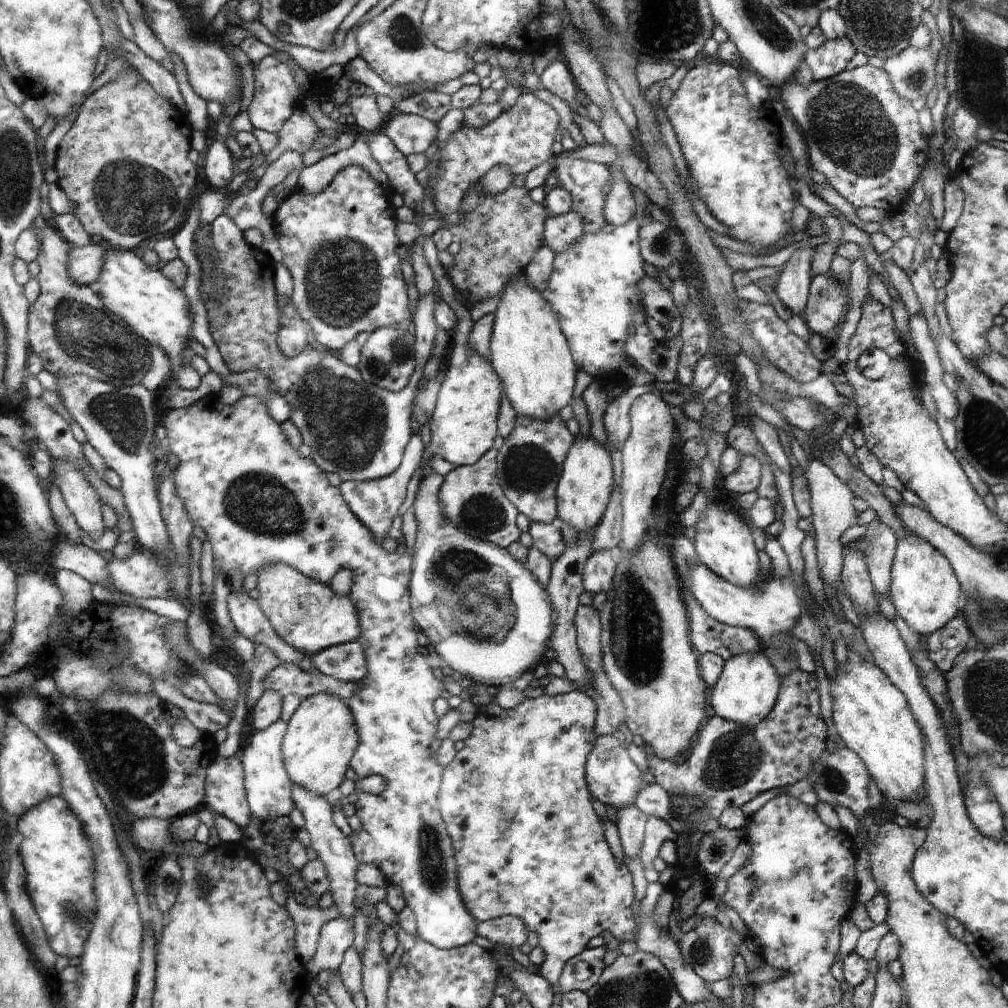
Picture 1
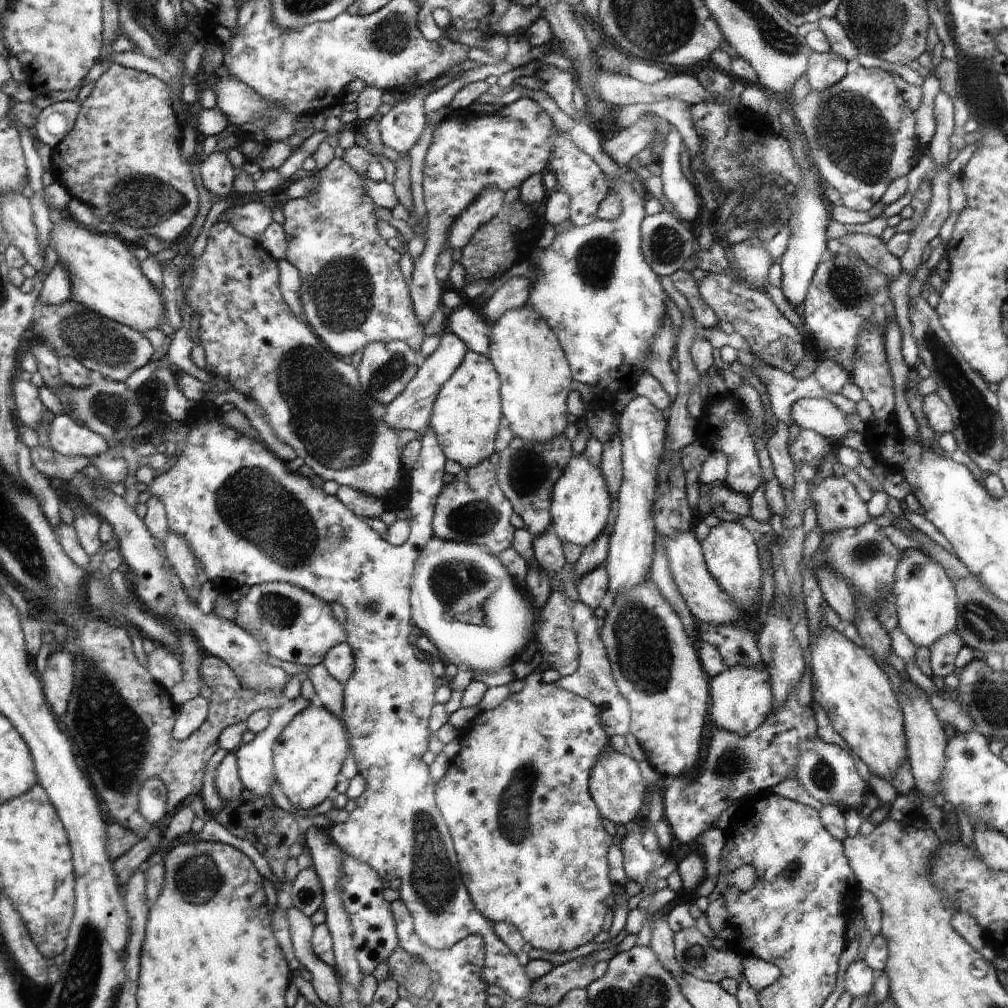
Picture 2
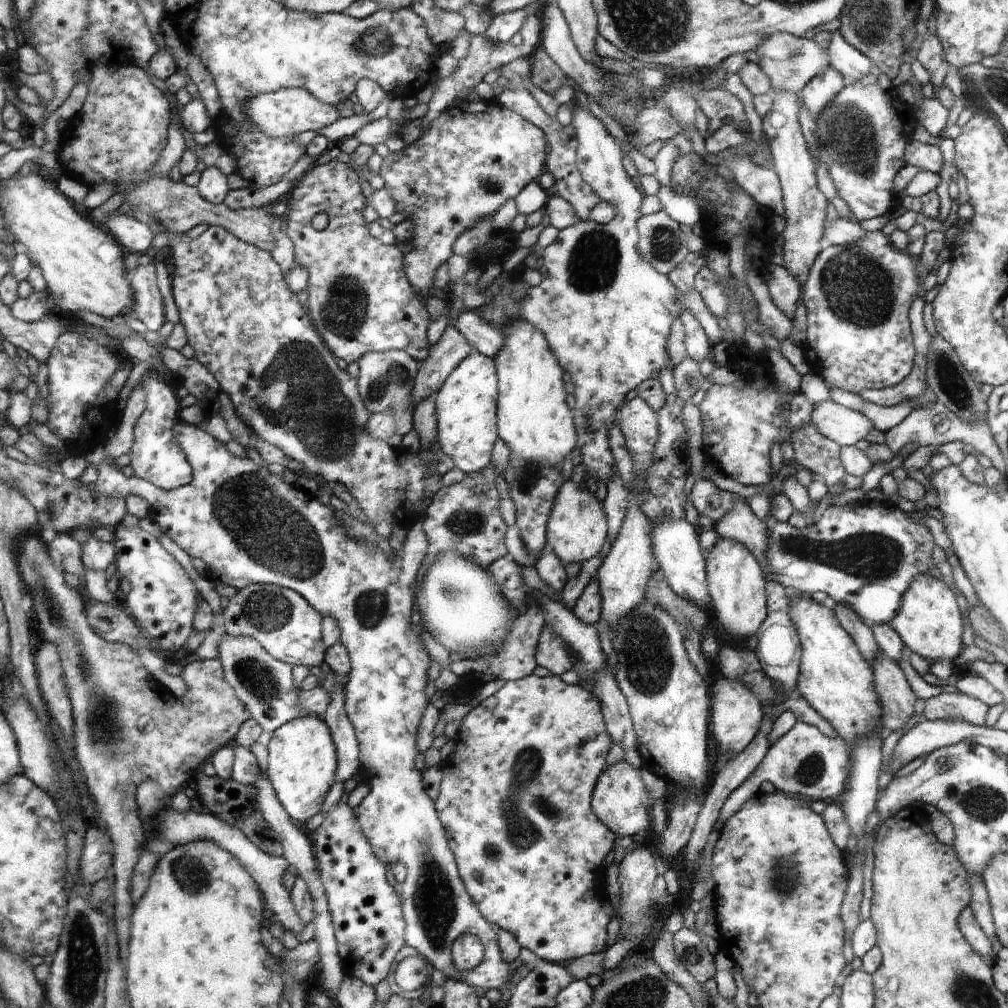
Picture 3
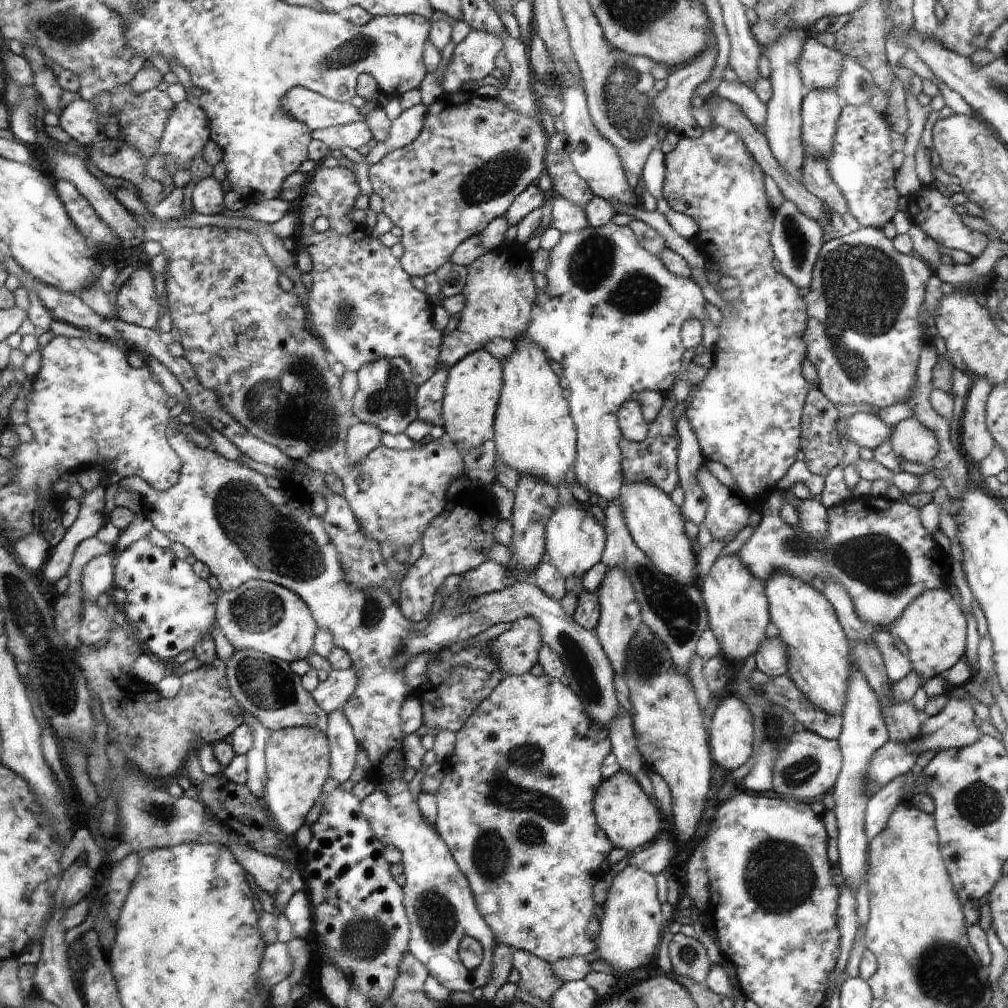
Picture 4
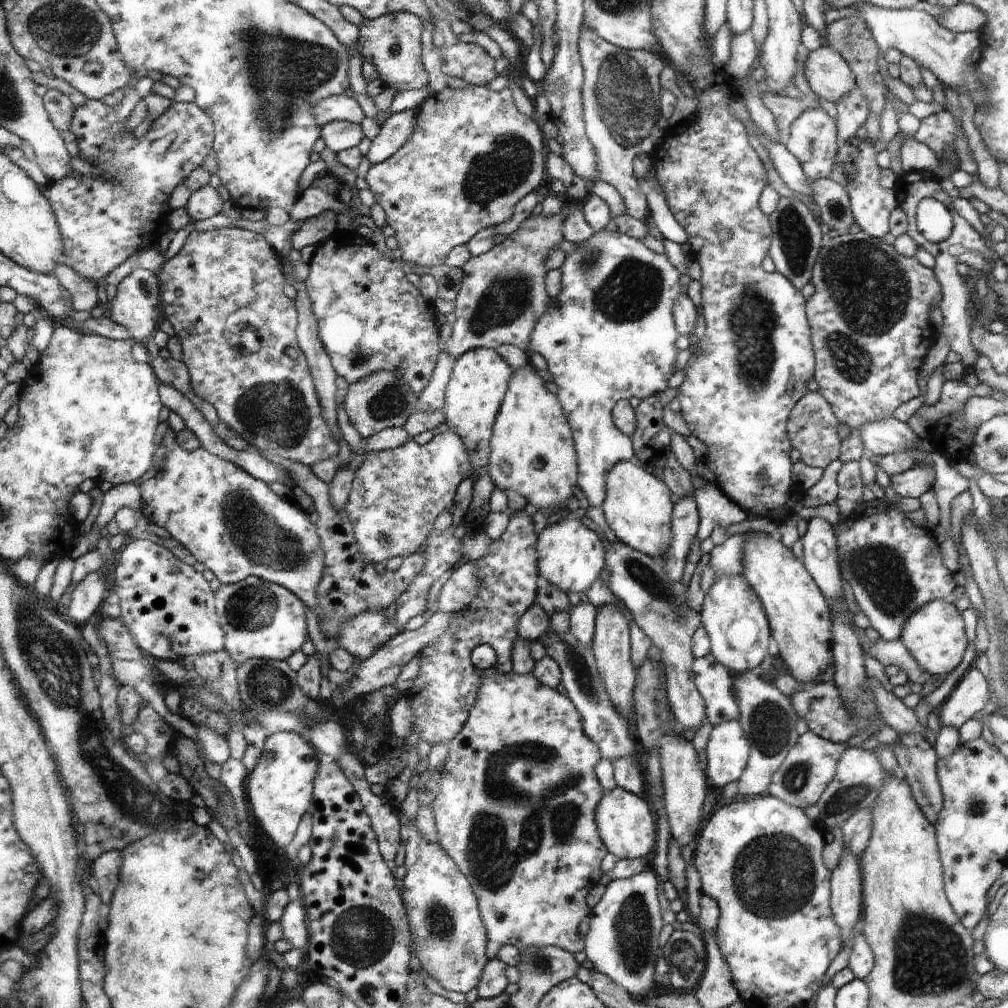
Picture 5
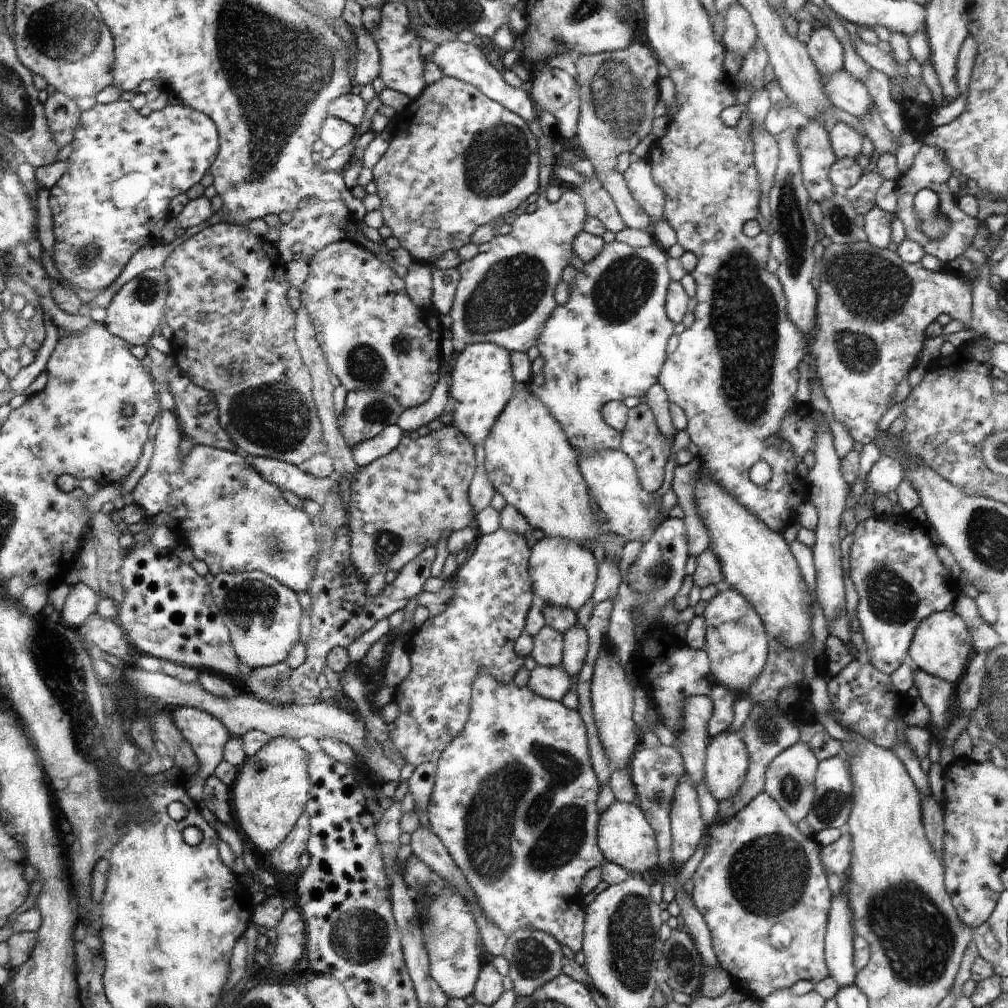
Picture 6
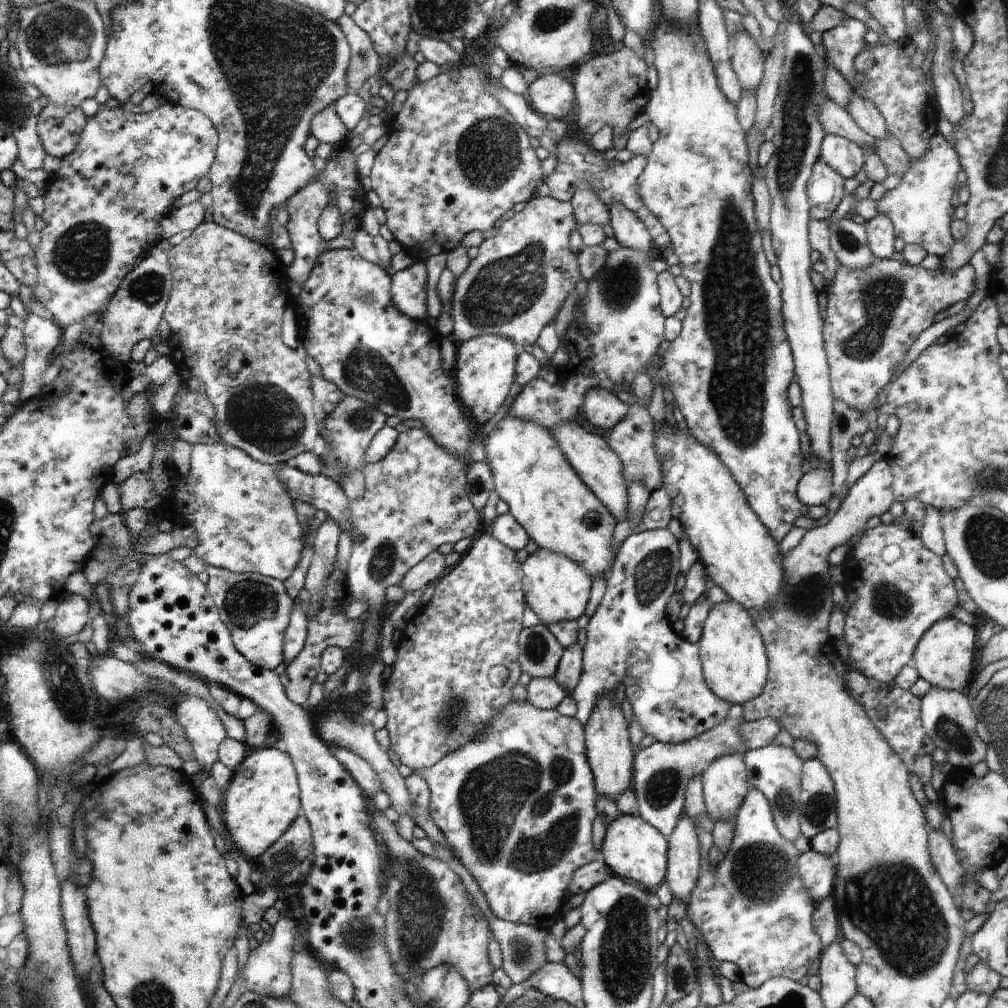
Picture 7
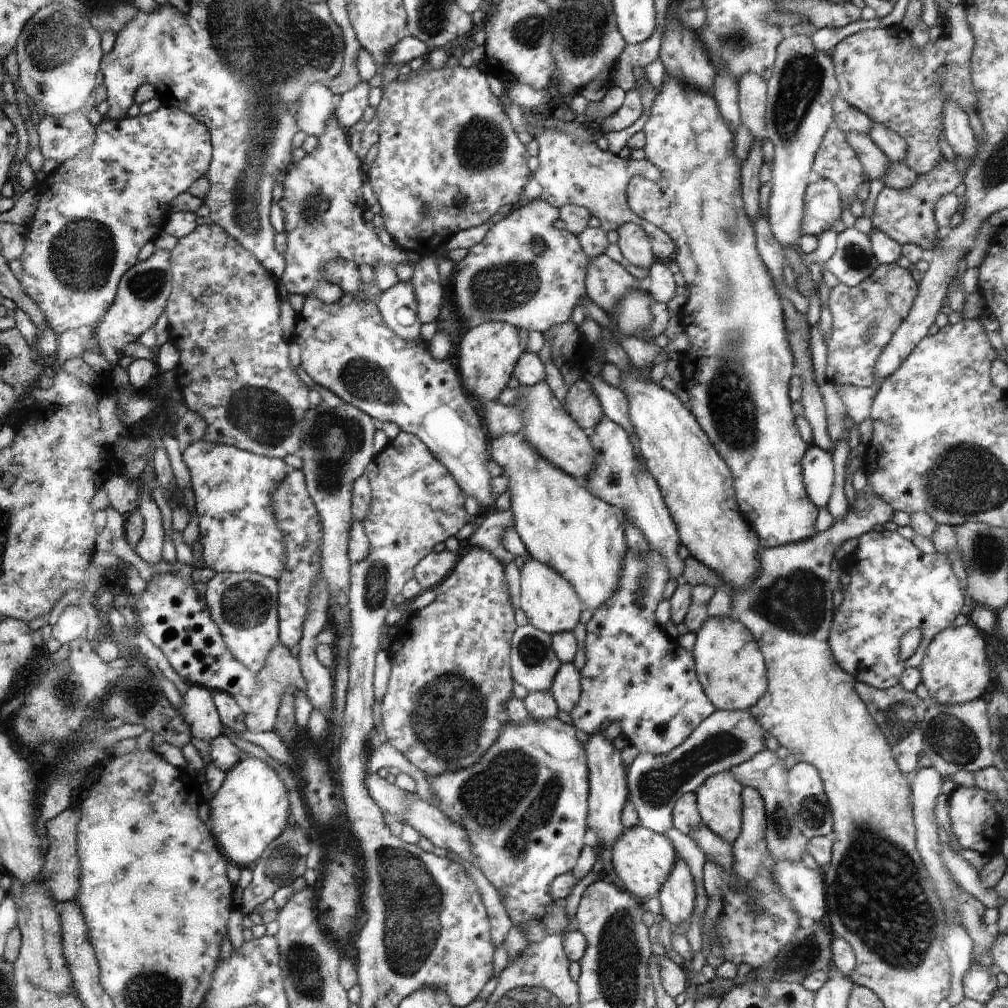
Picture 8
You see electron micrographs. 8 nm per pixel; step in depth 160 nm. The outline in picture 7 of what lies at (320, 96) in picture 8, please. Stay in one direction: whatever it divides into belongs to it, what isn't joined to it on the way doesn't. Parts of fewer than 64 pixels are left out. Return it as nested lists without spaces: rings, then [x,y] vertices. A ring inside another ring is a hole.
[[[334,105],[326,107],[313,118],[313,133],[316,140],[331,144],[334,148],[344,145],[351,135],[341,118],[337,115]]]

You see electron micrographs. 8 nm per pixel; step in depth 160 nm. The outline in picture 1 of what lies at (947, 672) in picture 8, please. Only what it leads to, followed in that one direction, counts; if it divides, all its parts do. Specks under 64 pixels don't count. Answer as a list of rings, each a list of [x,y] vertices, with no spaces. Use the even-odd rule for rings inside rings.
[[[908,536],[898,542],[891,567],[891,580],[890,598],[895,614],[919,637],[927,638],[932,632],[944,628],[944,624],[961,612],[961,585],[948,558],[921,537]]]

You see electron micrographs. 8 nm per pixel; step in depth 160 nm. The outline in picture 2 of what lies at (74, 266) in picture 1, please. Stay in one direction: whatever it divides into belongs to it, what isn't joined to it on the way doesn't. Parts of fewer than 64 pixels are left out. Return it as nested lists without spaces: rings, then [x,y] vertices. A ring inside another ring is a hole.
[[[57,262],[42,284],[42,290],[36,300],[39,308],[42,308],[44,304],[56,306],[56,304],[62,304],[62,302],[72,299],[72,288],[70,288],[72,284],[70,284],[68,276],[70,276],[68,270],[60,262]]]

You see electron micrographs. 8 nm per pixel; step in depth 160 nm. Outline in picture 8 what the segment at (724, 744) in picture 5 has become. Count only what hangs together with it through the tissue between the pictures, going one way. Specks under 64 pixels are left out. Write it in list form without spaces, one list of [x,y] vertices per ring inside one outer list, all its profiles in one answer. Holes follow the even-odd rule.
[[[722,771],[708,777],[694,792],[704,824],[730,844],[741,831],[743,788],[730,771]]]

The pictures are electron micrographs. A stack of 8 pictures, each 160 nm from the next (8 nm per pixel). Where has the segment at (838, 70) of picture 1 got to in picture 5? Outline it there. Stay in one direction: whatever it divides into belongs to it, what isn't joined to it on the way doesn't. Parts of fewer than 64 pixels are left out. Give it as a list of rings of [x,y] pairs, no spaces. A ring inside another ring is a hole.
[[[822,107],[809,108],[795,118],[789,127],[790,133],[789,140],[785,144],[786,148],[798,159],[808,181],[818,177],[828,178],[832,172],[839,146],[835,119],[830,117]]]

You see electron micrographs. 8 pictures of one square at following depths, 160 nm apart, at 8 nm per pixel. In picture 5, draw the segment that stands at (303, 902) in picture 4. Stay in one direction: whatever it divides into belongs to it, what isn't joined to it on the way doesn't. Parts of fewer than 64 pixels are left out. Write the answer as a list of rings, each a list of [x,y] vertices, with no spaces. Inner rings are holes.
[[[300,896],[286,905],[278,921],[283,930],[283,938],[292,945],[293,949],[302,948],[306,942],[309,942],[308,921]]]

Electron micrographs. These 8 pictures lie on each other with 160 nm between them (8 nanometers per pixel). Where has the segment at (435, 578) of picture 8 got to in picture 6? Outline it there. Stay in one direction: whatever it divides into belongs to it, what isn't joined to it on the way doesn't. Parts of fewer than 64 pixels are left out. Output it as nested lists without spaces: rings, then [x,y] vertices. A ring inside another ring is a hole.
[[[344,524],[331,527],[321,525],[322,556],[319,556],[317,575],[310,584],[308,594],[311,596],[310,611],[311,632],[305,651],[308,658],[300,667],[291,669],[288,679],[289,688],[297,696],[320,698],[320,687],[316,679],[326,662],[326,656],[334,647],[350,646],[359,636],[370,630],[378,621],[389,617],[393,612],[404,609],[408,600],[423,590],[424,582],[430,578],[430,568],[436,558],[436,548],[428,547],[406,564],[397,578],[376,596],[366,596],[367,581],[356,570],[351,559],[351,530]]]

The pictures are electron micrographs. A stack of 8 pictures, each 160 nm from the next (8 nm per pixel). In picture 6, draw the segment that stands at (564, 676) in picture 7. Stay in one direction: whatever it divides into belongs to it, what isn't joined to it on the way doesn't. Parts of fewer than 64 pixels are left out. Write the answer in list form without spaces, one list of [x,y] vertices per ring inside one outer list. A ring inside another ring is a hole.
[[[578,623],[563,634],[565,652],[560,665],[571,678],[578,676],[582,666],[584,666],[584,658],[586,658],[586,652],[588,652],[586,632],[587,629]]]

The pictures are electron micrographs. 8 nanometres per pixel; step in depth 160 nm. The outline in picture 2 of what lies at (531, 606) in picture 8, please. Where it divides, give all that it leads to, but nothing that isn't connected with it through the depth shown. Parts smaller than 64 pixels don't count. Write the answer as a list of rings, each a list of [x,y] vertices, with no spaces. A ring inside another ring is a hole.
[[[583,455],[572,459],[568,470],[553,488],[551,530],[561,543],[586,548],[603,535],[611,505],[608,492],[608,482],[598,466],[590,464]]]

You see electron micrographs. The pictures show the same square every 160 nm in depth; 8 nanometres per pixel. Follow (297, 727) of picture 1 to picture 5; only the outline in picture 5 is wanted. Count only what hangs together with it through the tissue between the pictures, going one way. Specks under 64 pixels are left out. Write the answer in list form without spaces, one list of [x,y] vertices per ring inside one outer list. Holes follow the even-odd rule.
[[[276,731],[265,740],[262,756],[247,779],[247,798],[252,804],[256,824],[279,849],[290,844],[308,804],[313,802],[312,782],[316,784],[318,770],[316,752],[300,733]]]

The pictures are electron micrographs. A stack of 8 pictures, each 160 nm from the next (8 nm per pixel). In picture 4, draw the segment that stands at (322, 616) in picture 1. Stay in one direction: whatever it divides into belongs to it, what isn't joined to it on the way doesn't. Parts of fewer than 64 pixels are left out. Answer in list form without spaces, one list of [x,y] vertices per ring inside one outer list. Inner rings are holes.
[[[252,579],[218,597],[216,622],[236,651],[257,650],[291,663],[309,659],[314,646],[318,628],[312,610],[306,605],[297,593],[282,585]]]

